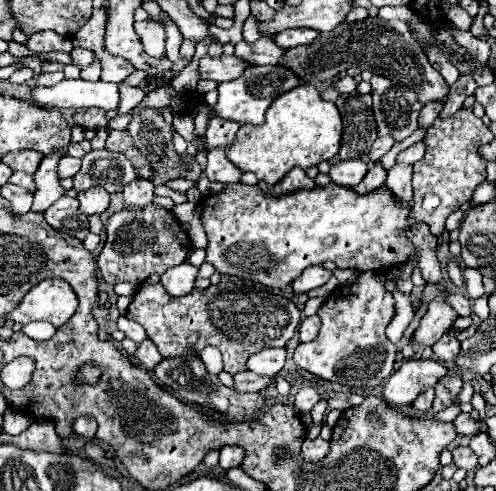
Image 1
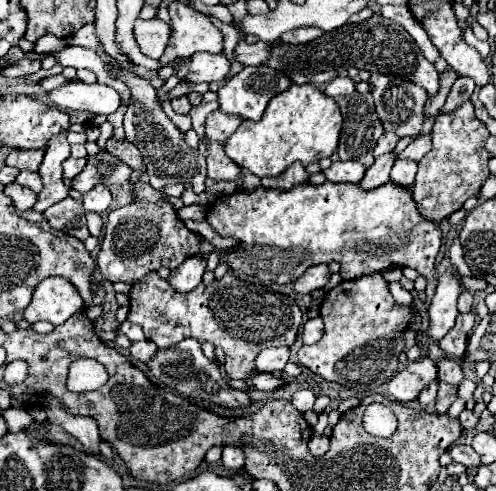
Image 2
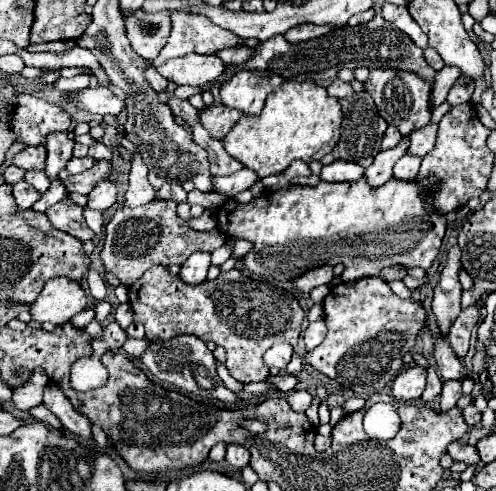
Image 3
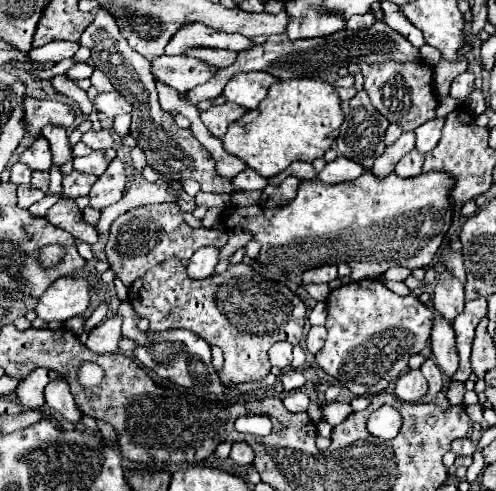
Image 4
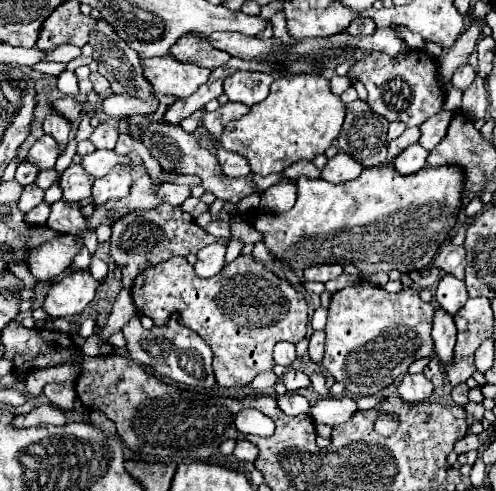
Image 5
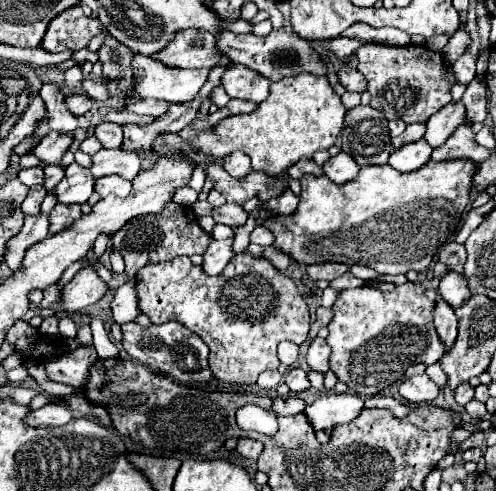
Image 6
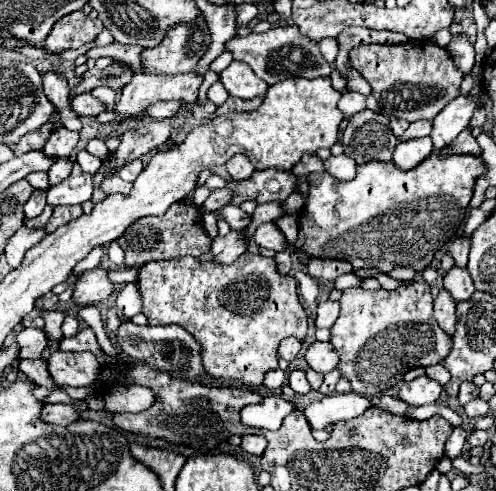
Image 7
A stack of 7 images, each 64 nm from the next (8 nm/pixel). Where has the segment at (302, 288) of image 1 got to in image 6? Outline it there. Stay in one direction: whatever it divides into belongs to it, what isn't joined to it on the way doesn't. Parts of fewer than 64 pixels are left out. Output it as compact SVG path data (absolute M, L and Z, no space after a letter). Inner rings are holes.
M326 262L326 264L312 264L312 266L308 266L306 268L306 272L308 272L308 278L310 280L326 280L326 282L330 282L330 280L334 280L334 278L338 278L338 276L342 276L342 274L346 274L350 270L350 266L348 264L338 264L338 262Z

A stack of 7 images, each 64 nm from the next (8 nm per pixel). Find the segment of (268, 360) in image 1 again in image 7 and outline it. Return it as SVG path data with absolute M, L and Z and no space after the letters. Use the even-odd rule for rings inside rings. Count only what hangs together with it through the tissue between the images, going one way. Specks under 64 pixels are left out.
M288 336L288 338L284 338L282 342L280 342L280 356L284 358L284 360L288 360L288 362L292 362L294 358L296 358L296 354L300 352L300 340L298 338L294 338L294 336Z

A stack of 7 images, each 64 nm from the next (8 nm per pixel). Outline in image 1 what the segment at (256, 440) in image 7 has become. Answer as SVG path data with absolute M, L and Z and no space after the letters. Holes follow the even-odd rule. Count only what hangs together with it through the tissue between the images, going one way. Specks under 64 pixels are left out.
M224 446L220 450L220 466L224 470L230 470L230 468L240 466L242 460L244 460L244 450L240 446Z

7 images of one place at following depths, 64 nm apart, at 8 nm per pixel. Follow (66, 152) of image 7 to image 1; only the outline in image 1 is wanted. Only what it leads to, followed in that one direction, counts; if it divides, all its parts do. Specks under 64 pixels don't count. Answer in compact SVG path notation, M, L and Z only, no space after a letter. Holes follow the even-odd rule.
M8 152L2 162L8 164L14 172L28 172L28 174L34 174L36 168L40 166L40 160L42 160L42 154L40 152Z

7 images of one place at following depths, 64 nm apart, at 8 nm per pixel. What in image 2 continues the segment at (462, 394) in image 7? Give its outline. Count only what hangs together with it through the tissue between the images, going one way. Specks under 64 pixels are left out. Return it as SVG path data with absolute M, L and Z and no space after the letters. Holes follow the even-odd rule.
M440 382L440 390L438 390L438 398L436 398L436 410L438 414L446 414L448 408L452 406L452 402L458 396L458 388L446 382Z

